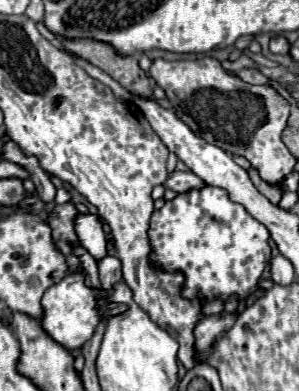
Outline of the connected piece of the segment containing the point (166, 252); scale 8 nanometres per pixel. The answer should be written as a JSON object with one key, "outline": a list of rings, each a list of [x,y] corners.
{"outline":[[[206,185],[202,189],[190,189],[186,193],[180,193],[172,201],[166,201],[162,209],[154,211],[152,219],[150,219],[148,237],[150,237],[150,245],[152,245],[150,265],[160,271],[168,271],[168,273],[180,271],[184,275],[182,297],[186,297],[186,299],[200,299],[200,301],[222,299],[226,303],[230,295],[236,295],[240,301],[244,301],[252,291],[258,289],[264,267],[270,261],[268,229],[262,223],[258,223],[246,211],[244,205],[234,203],[228,197],[226,189],[210,187],[210,185]]]}

